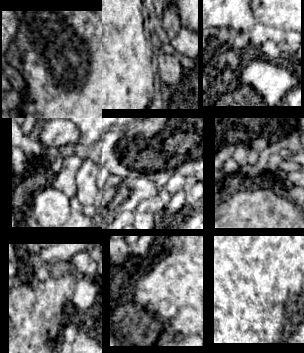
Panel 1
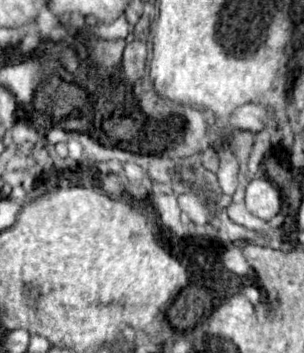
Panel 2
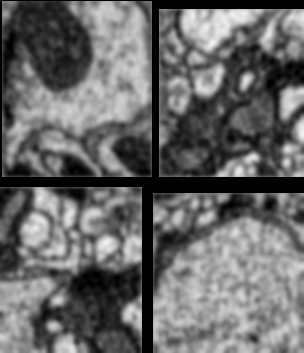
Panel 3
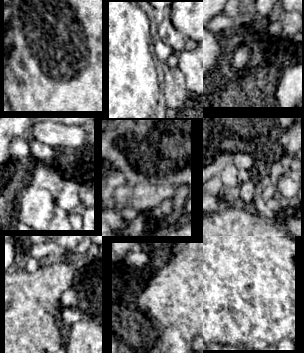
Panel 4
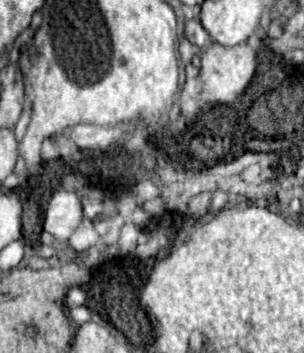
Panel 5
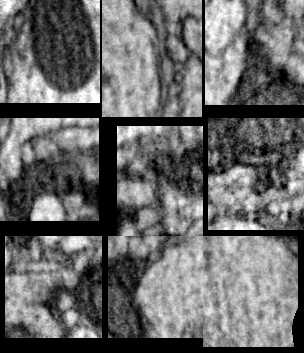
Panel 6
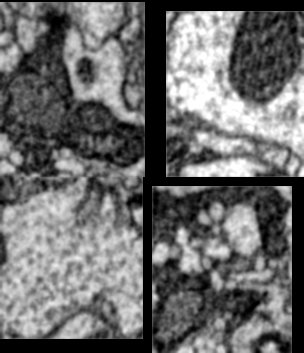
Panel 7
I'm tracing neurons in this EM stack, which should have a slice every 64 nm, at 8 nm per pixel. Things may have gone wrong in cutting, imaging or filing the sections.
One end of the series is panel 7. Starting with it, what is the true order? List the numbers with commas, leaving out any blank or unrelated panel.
7, 6, 5, 4, 3, 2, 1

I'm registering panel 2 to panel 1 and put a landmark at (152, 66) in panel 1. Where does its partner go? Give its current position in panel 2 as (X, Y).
(152, 53)

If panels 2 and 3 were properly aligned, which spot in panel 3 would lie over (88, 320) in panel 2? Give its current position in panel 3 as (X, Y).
(222, 349)

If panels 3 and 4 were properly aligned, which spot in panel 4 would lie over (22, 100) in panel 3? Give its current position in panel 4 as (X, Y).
(24, 89)

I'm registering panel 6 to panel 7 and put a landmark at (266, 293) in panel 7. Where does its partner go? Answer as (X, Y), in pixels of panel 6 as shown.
(26, 281)

